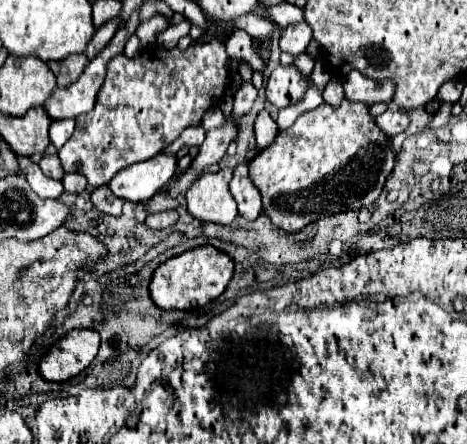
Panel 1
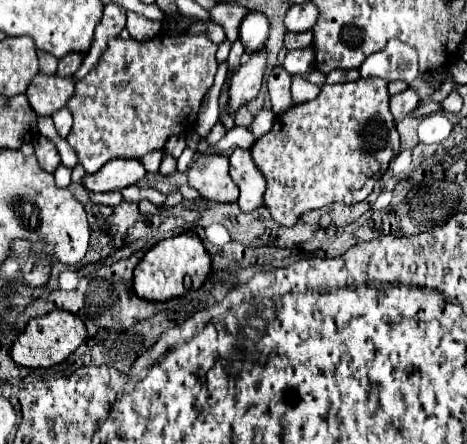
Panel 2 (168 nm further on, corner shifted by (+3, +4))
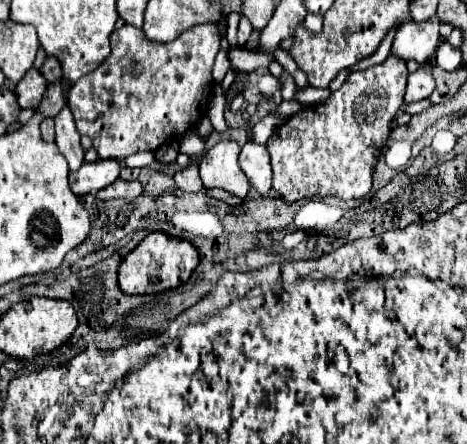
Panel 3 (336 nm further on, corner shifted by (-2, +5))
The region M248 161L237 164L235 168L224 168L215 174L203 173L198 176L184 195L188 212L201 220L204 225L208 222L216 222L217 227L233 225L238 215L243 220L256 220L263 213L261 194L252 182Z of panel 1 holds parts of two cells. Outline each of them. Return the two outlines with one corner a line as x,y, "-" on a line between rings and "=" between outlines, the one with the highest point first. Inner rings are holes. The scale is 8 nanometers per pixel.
248,161
241,162
233,168
232,180
229,182
229,192
237,202
237,209
243,220
256,220
263,213
261,194
252,182
=
224,168
215,174
198,176
184,195
188,212
204,225
216,222
217,227
233,225
239,215
237,202
229,192
233,169

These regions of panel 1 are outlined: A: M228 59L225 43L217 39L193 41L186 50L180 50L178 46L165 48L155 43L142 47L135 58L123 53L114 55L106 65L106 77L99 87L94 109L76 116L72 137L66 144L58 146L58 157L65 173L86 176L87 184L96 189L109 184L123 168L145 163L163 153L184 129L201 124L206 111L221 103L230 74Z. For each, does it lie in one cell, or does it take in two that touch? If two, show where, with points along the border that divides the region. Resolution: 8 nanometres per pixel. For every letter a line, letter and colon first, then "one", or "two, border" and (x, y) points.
A: one

